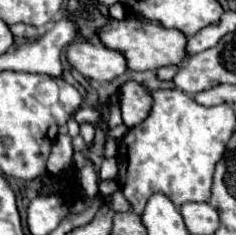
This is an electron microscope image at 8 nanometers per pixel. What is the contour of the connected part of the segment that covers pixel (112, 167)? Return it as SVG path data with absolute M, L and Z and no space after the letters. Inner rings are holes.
M105 158L103 166L99 170L99 176L101 176L101 180L107 180L107 178L115 180L117 178L117 160L115 158Z

